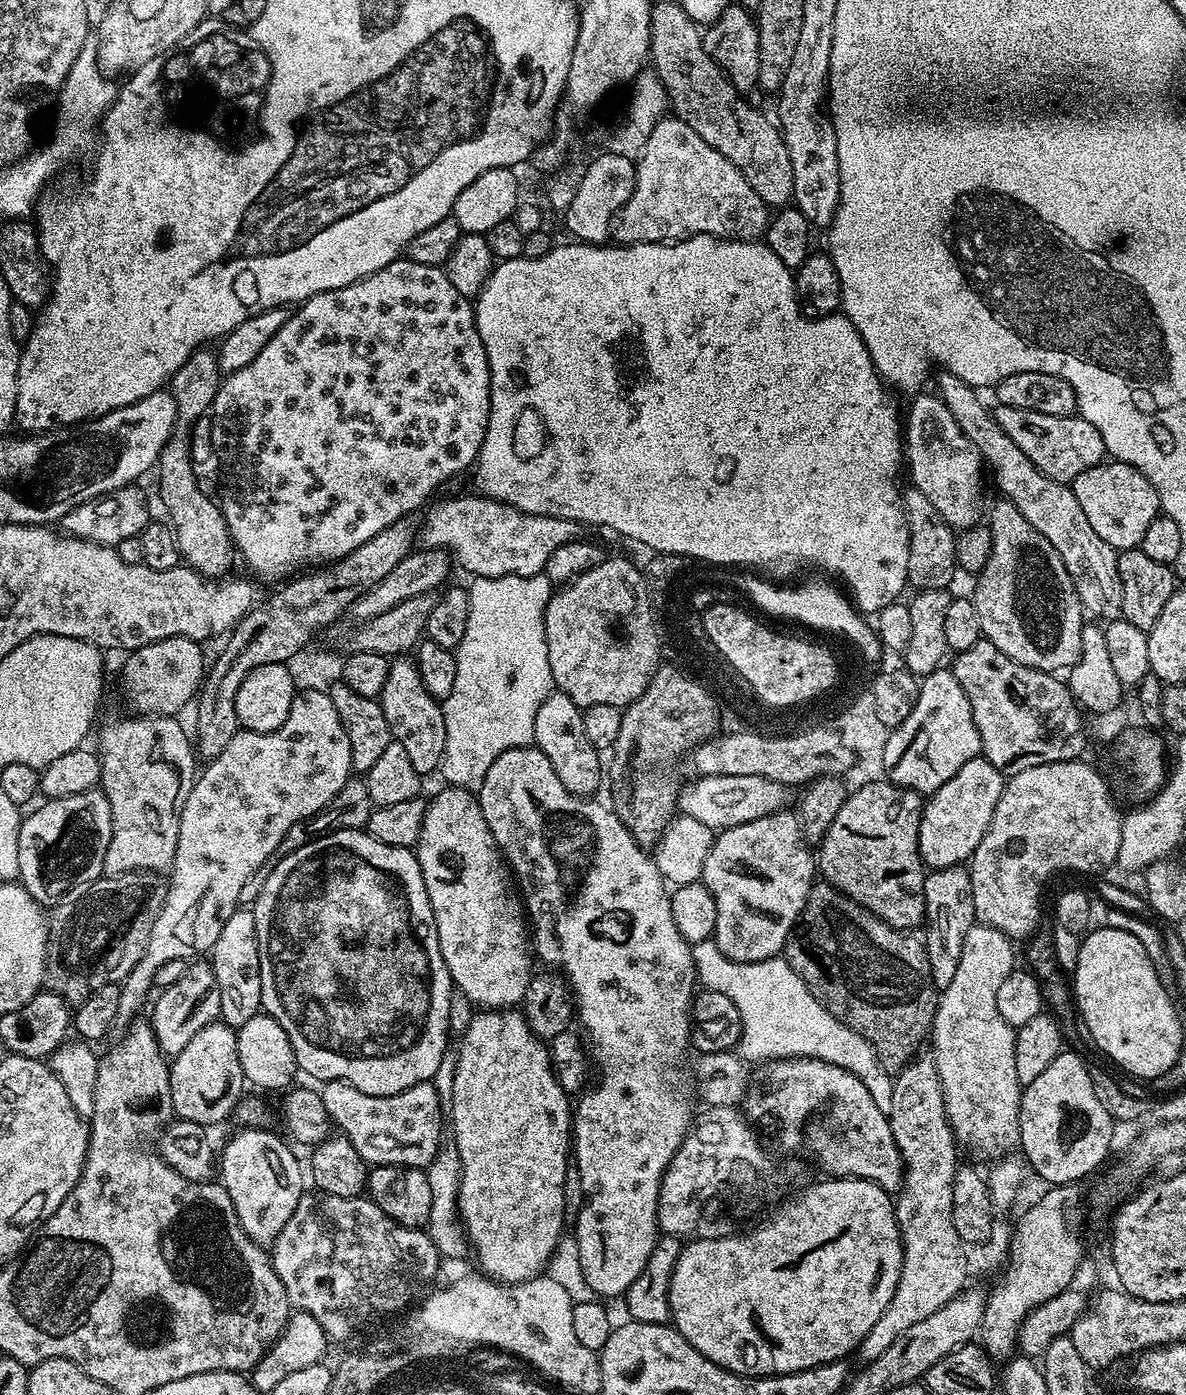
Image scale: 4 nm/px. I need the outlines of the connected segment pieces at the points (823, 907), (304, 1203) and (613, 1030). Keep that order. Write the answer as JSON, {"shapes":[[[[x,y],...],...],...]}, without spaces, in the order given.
{"shapes":[[[[813,883],[806,906],[784,944],[782,959],[791,966],[794,974],[798,974],[798,978],[802,978],[802,982],[806,982],[810,994],[814,994],[830,1014],[866,1038],[885,1072],[895,1074],[903,1070],[921,1051],[920,1043],[929,1039],[936,1017],[938,992],[932,986],[923,939],[903,928],[892,928],[873,912],[867,912],[856,901],[843,896],[831,884]]],[[[325,1194],[300,1197],[290,1222],[270,1245],[272,1269],[278,1274],[288,1295],[289,1305],[309,1312],[322,1327],[329,1341],[352,1336],[371,1320],[380,1320],[396,1312],[411,1292],[436,1276],[442,1257],[427,1231],[407,1228],[390,1218],[373,1200],[356,1197],[334,1197]]],[[[535,746],[527,748],[511,748],[506,754],[498,754],[494,758],[494,766],[486,770],[482,786],[478,790],[480,809],[486,818],[486,826],[490,826],[490,834],[494,834],[494,842],[504,857],[519,891],[522,893],[522,904],[526,909],[527,919],[530,921],[530,936],[534,941],[534,952],[548,964],[556,968],[564,968],[567,983],[574,989],[574,1012],[580,1018],[580,1024],[592,1035],[592,1052],[602,1067],[608,1068],[597,1088],[592,1088],[580,1101],[575,1101],[572,1114],[572,1139],[574,1145],[574,1172],[580,1175],[580,1188],[588,1197],[576,1216],[574,1235],[578,1246],[578,1258],[582,1266],[582,1274],[586,1274],[586,1282],[596,1291],[597,1297],[623,1297],[628,1287],[642,1274],[642,1266],[650,1258],[658,1239],[658,1225],[656,1211],[658,1210],[658,1194],[664,1171],[674,1158],[678,1146],[682,1146],[688,1129],[694,1123],[694,1111],[684,1088],[676,1084],[680,1080],[680,1072],[676,1067],[684,1056],[684,1051],[690,1048],[688,1035],[693,1035],[692,997],[698,991],[696,967],[692,957],[692,945],[688,944],[682,934],[678,934],[678,926],[674,926],[672,913],[672,897],[666,887],[666,881],[656,869],[655,859],[643,852],[641,841],[633,838],[630,830],[620,821],[611,807],[603,808],[592,798],[572,796],[566,786],[562,786],[558,774],[554,774],[554,766],[550,766],[550,758],[542,754],[542,750]]]]}

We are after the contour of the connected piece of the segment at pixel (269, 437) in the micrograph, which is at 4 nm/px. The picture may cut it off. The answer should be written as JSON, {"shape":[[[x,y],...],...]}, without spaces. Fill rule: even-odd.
{"shape":[[[397,258],[357,284],[305,300],[289,315],[286,326],[282,326],[282,330],[262,346],[262,354],[258,354],[250,366],[242,366],[242,370],[223,377],[216,401],[210,409],[212,448],[220,463],[218,503],[239,559],[241,556],[248,563],[249,570],[257,572],[262,579],[284,582],[309,566],[324,566],[343,560],[358,550],[358,546],[370,542],[374,534],[411,517],[415,508],[423,509],[429,503],[427,500],[431,498],[432,491],[443,480],[450,479],[455,472],[464,472],[467,468],[469,471],[475,465],[492,413],[491,381],[492,371],[488,368],[484,339],[478,334],[473,301],[458,292],[443,267],[422,266],[407,258]]]}

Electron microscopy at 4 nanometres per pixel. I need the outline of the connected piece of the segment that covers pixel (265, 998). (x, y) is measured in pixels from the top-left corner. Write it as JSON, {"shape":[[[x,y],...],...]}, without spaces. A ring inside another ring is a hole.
{"shape":[[[358,828],[332,830],[329,836],[309,839],[308,843],[294,850],[294,854],[278,862],[252,913],[258,926],[258,958],[262,970],[260,1002],[263,1011],[272,1016],[282,1030],[286,1030],[286,1038],[290,1038],[290,1046],[296,1055],[297,1069],[303,1075],[305,1072],[308,1076],[324,1076],[325,1081],[344,1080],[350,1086],[375,1096],[393,1096],[396,1092],[405,1092],[412,1084],[427,1084],[430,1078],[435,1077],[436,1068],[446,1054],[444,1036],[454,985],[442,958],[434,910],[430,906],[424,875],[413,849],[386,846],[386,842],[378,842],[378,838]]]}

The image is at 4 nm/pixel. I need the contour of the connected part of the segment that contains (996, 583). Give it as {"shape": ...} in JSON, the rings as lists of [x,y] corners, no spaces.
{"shape":[[[1003,498],[997,499],[997,501],[997,504],[989,512],[987,509],[986,512],[986,525],[992,535],[992,549],[990,550],[989,560],[986,562],[985,568],[975,577],[976,593],[971,593],[970,596],[972,603],[976,605],[981,637],[990,641],[994,646],[1001,648],[1014,662],[1025,664],[1028,668],[1036,668],[1039,672],[1063,673],[1065,670],[1071,668],[1073,664],[1076,664],[1080,657],[1082,630],[1086,623],[1086,609],[1080,603],[1078,594],[1074,590],[1074,582],[1070,578],[1070,574],[1066,570],[1066,566],[1062,562],[1058,550],[1054,550],[1054,546],[1050,546],[1050,542],[1046,542],[1046,538],[1042,538],[1042,534],[1038,534],[1038,530],[1034,530],[1034,526],[1030,526],[1030,522],[1026,522],[1024,515],[1010,501]]]}

